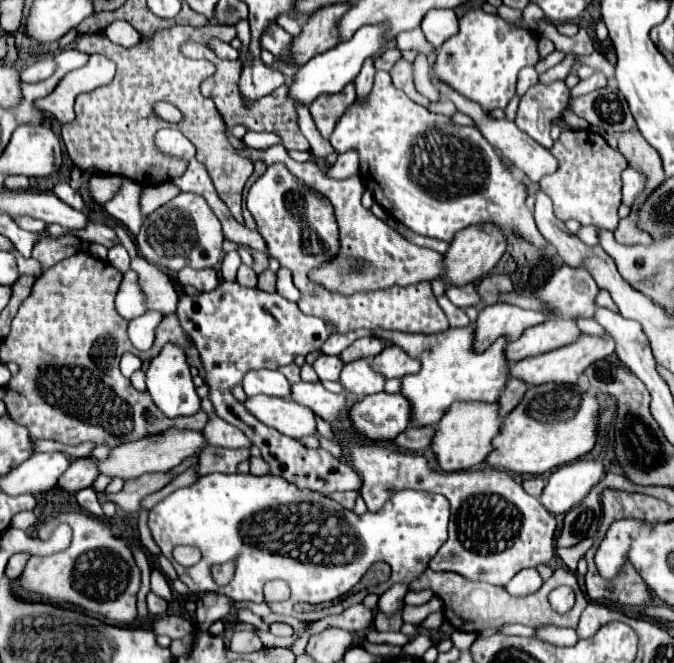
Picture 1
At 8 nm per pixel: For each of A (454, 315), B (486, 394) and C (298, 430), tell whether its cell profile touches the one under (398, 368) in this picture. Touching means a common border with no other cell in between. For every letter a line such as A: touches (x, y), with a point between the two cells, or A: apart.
A: apart
B: touches (411, 356)
C: apart

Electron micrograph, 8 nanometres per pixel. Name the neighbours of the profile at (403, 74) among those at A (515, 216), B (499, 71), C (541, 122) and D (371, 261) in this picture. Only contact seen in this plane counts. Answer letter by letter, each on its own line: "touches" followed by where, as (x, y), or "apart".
A: touches (402, 90)
B: apart
C: apart
D: apart

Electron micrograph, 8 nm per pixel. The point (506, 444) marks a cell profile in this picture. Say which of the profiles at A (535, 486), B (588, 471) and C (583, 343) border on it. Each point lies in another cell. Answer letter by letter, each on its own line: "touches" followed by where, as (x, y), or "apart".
A: touches (532, 476)
B: touches (565, 464)
C: touches (554, 383)

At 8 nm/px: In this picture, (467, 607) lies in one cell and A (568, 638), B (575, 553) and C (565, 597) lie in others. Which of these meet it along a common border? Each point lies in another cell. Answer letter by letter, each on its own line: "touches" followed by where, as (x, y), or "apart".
A: touches (557, 626)
B: touches (568, 568)
C: touches (550, 604)

